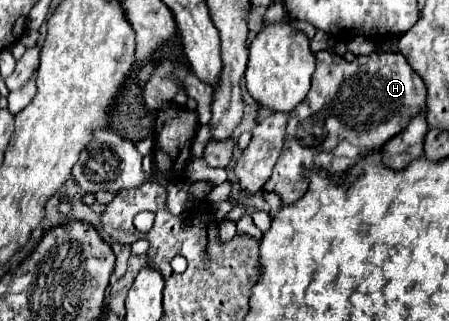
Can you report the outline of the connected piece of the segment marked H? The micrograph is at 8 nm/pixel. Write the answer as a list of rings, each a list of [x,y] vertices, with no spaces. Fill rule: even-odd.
[[[318,52],[312,88],[290,112],[282,156],[278,158],[264,192],[278,194],[284,204],[300,200],[308,188],[304,170],[344,174],[352,168],[352,164],[346,168],[334,166],[334,148],[338,142],[346,140],[358,146],[362,154],[372,152],[402,132],[408,126],[408,120],[422,114],[426,108],[424,100],[426,86],[400,52],[374,52],[356,56],[354,62],[346,62],[330,52]]]

